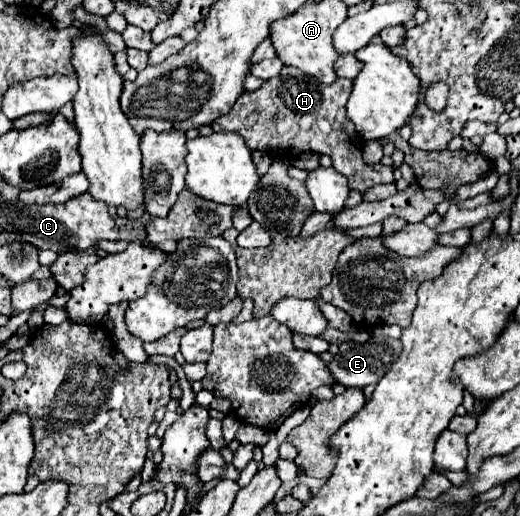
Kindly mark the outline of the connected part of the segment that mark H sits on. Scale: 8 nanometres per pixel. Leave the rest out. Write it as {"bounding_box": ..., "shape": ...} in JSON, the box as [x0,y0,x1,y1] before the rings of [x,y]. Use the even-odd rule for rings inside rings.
{"bounding_box":[210,65,394,191],"shape":[[[286,65],[278,77],[268,79],[260,89],[242,93],[234,109],[228,115],[218,117],[210,127],[214,131],[238,133],[250,151],[264,151],[272,157],[296,157],[308,151],[324,153],[332,159],[334,169],[348,179],[348,187],[356,191],[366,191],[378,183],[394,183],[394,167],[382,163],[366,165],[362,161],[362,139],[354,125],[346,121],[350,89],[352,81],[348,79],[336,79],[332,85],[324,85],[308,73]],[[320,121],[330,121],[330,133],[320,129]]]}

